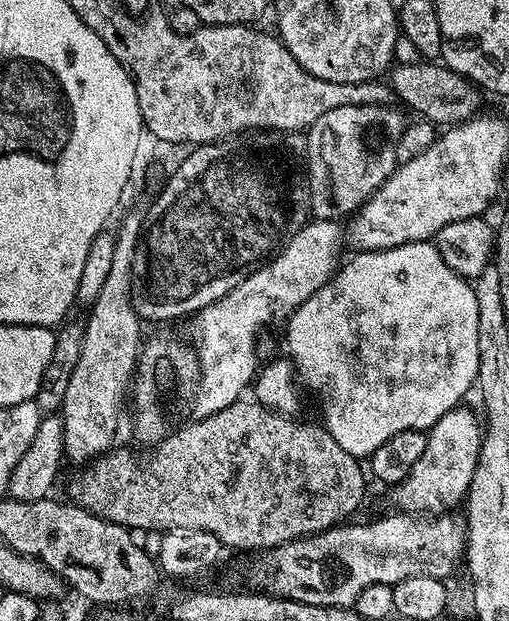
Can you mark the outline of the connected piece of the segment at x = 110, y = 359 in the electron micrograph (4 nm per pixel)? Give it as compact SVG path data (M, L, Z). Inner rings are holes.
M131 211L119 223L119 232L114 232L113 261L109 264L109 274L105 285L89 305L91 316L85 319L81 357L69 386L65 388L65 401L61 408L65 425L66 462L87 465L112 450L119 431L119 414L125 411L125 398L135 374L135 364L139 361L141 320L131 300L131 270L135 251L139 248L139 237L145 230L142 214ZM112 442L112 443L111 443Z

